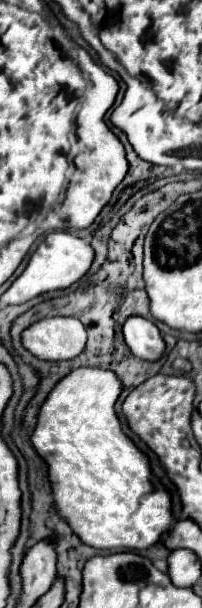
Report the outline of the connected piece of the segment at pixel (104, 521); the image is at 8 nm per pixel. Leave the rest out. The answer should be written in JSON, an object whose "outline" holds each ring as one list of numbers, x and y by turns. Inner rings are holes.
{"outline":[[75,368,45,398,39,408,37,424,31,432,31,444,45,460,55,512,69,524,69,528,99,550,145,550,157,542,173,524,171,498,165,490,155,490,151,484,151,468,147,456,125,436,119,418,115,416,115,402,121,394,121,382,111,370,103,368]]}

